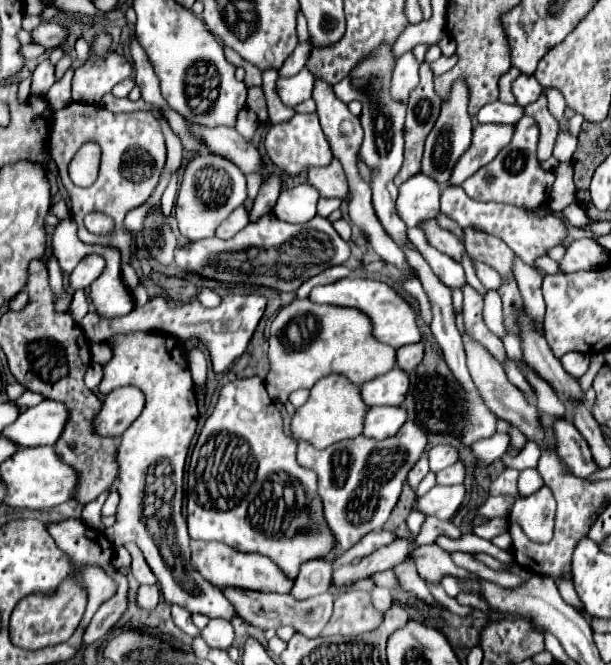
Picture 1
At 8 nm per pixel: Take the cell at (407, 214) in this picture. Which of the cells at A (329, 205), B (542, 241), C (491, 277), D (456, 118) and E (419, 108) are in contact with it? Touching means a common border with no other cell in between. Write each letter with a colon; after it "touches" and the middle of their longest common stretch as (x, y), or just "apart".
A: apart
B: touches (440, 199)
C: apart
D: touches (432, 178)
E: touches (409, 177)

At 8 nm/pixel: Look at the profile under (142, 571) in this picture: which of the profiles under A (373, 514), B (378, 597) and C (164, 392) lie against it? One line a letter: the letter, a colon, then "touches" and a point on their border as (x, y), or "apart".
A: apart
B: apart
C: touches (145, 559)

